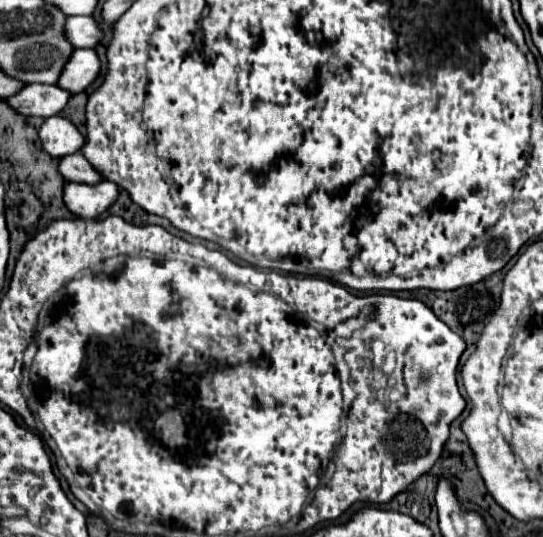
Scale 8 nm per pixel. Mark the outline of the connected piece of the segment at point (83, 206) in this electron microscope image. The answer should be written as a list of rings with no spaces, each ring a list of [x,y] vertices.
[[[101,180],[99,184],[77,184],[65,182],[63,184],[63,202],[75,216],[81,218],[97,218],[101,212],[109,208],[119,196],[119,188],[109,182]]]

